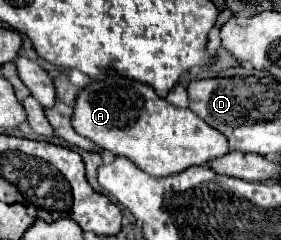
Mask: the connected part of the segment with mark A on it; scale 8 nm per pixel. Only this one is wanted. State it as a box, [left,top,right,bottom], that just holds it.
[73,74,229,176]

